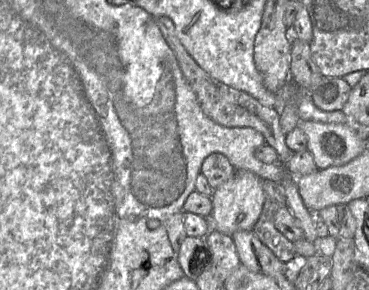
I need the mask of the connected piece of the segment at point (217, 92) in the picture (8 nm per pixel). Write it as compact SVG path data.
M166 17L154 18L160 32L173 51L180 70L192 90L195 92L203 113L215 123L225 127L251 127L263 134L266 143L278 153L280 163L285 165L293 152L285 142L285 135L280 125L280 113L274 108L263 106L258 100L248 93L227 86L210 77L202 70L192 57L187 53L177 38L172 22Z

